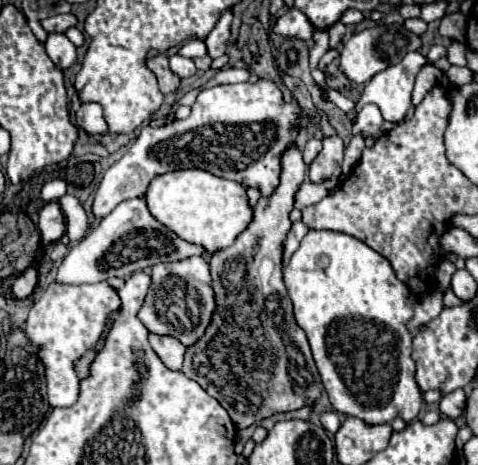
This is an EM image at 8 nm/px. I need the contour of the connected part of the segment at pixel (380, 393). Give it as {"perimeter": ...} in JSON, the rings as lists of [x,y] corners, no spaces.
{"perimeter":[[[309,230],[283,268],[283,280],[293,302],[295,320],[309,338],[331,406],[369,424],[385,424],[397,416],[405,422],[417,418],[423,406],[423,392],[415,380],[415,362],[411,358],[413,334],[407,330],[407,322],[413,318],[415,296],[397,280],[389,260],[349,234]]]}

